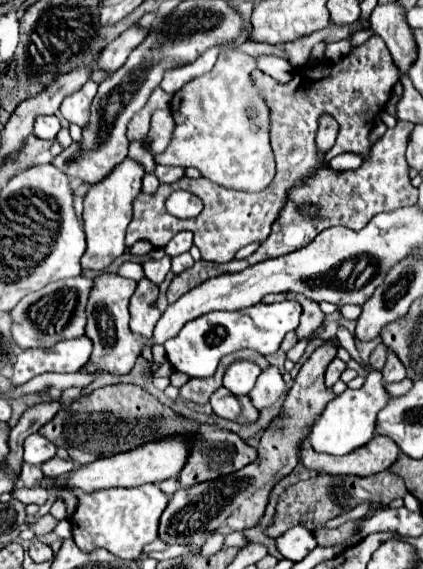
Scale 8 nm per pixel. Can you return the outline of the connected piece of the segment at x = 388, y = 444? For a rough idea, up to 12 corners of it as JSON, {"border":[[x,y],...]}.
{"border":[[378,436],[344,456],[302,446],[298,460],[324,474],[372,476],[400,454]]}

